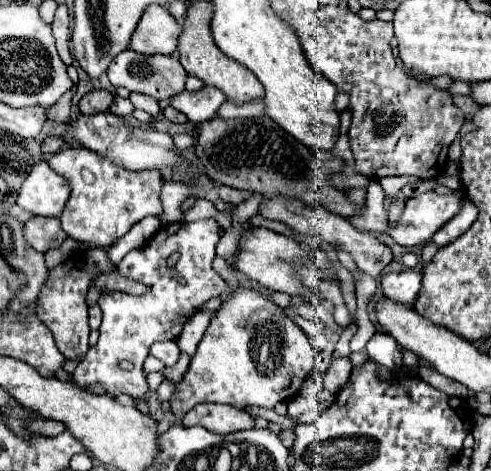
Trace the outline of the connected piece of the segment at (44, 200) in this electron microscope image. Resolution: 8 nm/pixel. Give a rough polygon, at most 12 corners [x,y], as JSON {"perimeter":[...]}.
{"perimeter":[[42,160],[24,180],[16,204],[54,218],[68,182]]}

